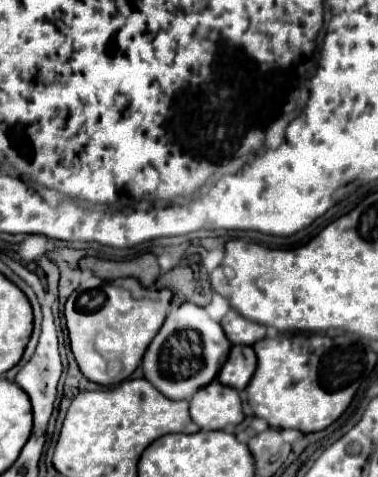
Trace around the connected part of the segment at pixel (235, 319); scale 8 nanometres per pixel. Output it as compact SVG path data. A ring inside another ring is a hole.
M229 310L221 320L223 332L231 344L255 344L257 340L265 338L265 326L245 320L235 310Z

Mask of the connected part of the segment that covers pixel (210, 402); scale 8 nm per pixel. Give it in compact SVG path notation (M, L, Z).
M207 384L189 402L189 414L201 430L223 430L243 422L239 392L219 384Z

